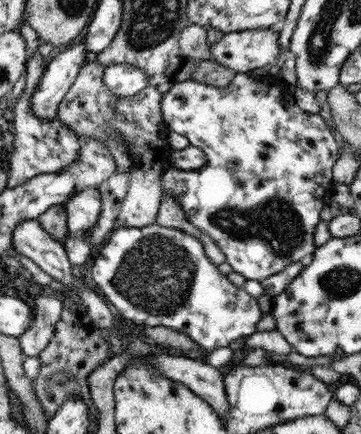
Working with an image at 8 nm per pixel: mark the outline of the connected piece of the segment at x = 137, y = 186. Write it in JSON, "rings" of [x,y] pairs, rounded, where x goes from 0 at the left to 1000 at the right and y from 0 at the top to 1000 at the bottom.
{"rings":[[[269,141],[244,143],[222,157],[222,168],[211,175],[188,217],[163,242],[161,272],[177,286],[188,286],[188,293],[199,295],[199,304],[222,323],[271,318],[271,323],[296,329],[299,316],[321,316],[321,323],[327,327],[335,323],[349,343],[366,353],[371,376],[360,387],[355,440],[327,495],[327,518],[332,518],[332,525],[404,523],[427,516],[435,507],[454,449],[454,440],[449,440],[449,401],[471,392],[468,366],[479,348],[463,332],[463,304],[454,297],[454,279],[443,256],[452,219],[438,212],[432,198],[407,198],[366,226],[321,226],[283,189],[288,157],[291,152]]]}

